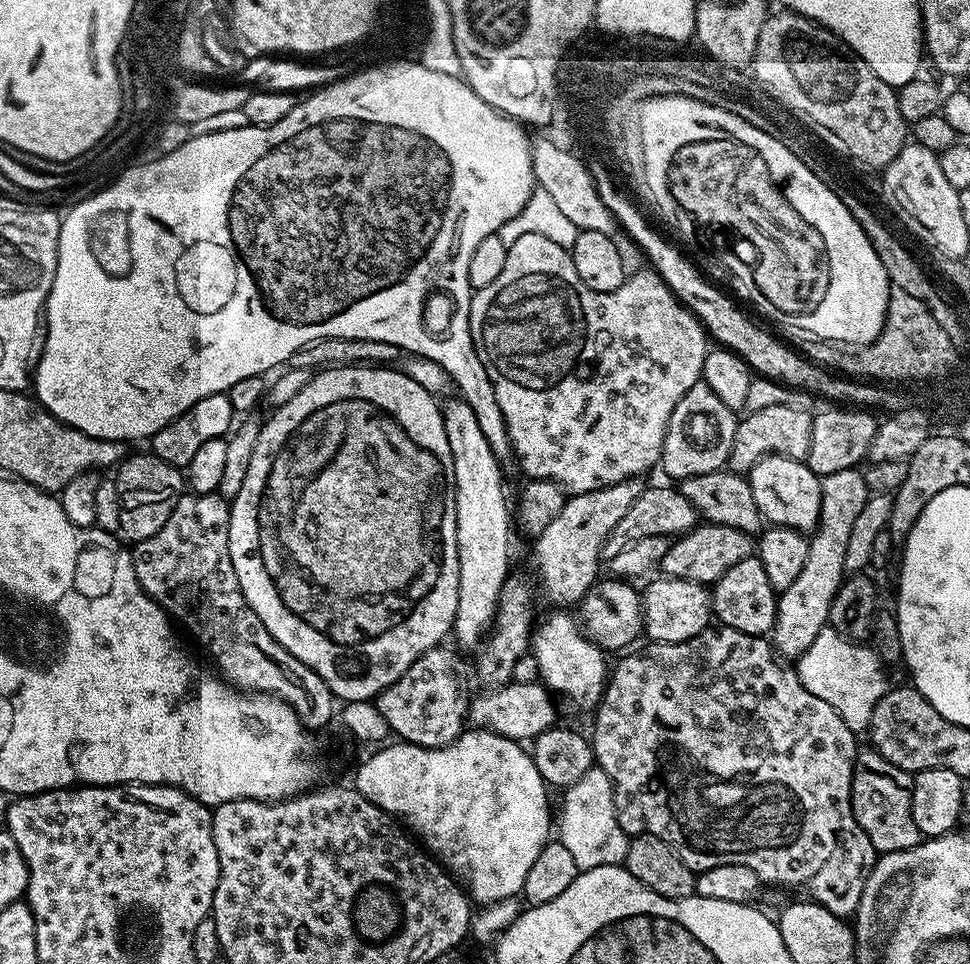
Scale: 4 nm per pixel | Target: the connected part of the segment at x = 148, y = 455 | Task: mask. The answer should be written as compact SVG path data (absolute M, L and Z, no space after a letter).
M150 450L131 456L120 461L114 479L122 506L119 535L125 541L135 542L158 534L158 530L166 526L166 518L170 518L174 506L178 506L178 498L186 495L186 476L181 469L170 466L170 462L162 462L162 458Z

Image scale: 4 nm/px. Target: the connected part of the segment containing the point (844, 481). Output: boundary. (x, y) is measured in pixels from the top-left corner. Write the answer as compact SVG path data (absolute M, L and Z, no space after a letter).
M859 467L837 470L836 473L823 477L820 485L822 510L820 521L808 542L806 562L802 565L798 578L794 578L792 585L779 593L776 602L776 621L770 633L770 643L784 658L799 658L828 624L832 600L846 579L846 546L854 521L862 511L862 506L866 506L870 495L863 471Z

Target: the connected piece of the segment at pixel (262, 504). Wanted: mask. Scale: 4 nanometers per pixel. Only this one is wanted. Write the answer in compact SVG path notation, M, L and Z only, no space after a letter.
M329 366L317 371L312 380L306 382L306 386L302 386L302 390L298 390L298 394L294 394L294 398L290 398L290 402L279 405L273 411L276 413L268 421L266 419L263 421L258 434L258 442L254 446L254 454L250 458L250 470L246 470L246 482L242 482L242 490L238 490L238 494L231 497L230 500L230 526L228 527L230 562L234 566L234 574L238 574L238 586L242 590L250 610L254 610L254 614L258 614L262 626L266 626L266 630L270 630L270 634L286 651L294 654L294 658L298 658L298 662L310 666L310 670L314 670L326 682L333 697L340 699L341 696L341 701L344 702L371 701L379 696L380 691L390 687L421 654L437 647L443 641L440 639L447 632L449 635L453 631L458 610L458 546L456 545L456 511L454 510L456 487L454 486L454 462L450 454L450 442L446 442L444 413L437 397L422 390L422 386L418 386L418 382L414 382L414 378L407 376L404 371L396 369L395 372L394 369L395 367L392 366Z

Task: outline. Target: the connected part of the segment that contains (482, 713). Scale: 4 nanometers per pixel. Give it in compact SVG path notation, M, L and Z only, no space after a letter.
M509 682L502 688L481 691L481 696L473 695L468 705L467 723L473 729L493 732L517 742L529 742L543 737L547 728L557 723L556 708L548 704L550 692L543 683L517 684Z

